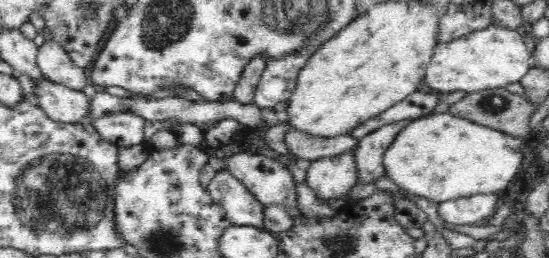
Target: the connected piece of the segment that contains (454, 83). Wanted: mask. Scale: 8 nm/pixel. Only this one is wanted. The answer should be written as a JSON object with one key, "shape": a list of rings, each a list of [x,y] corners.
{"shape":[[[491,25],[485,30],[460,36],[449,42],[439,41],[422,82],[437,93],[463,90],[469,94],[520,82],[531,64],[532,57],[526,49],[523,32]]]}

